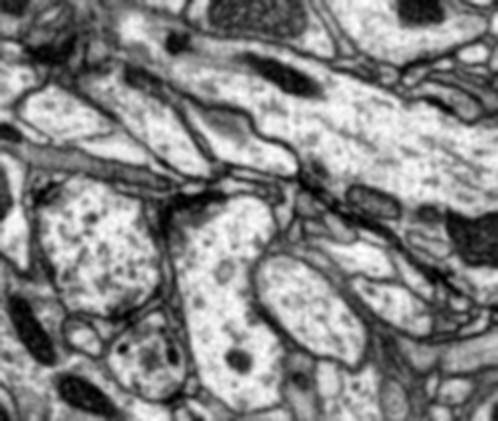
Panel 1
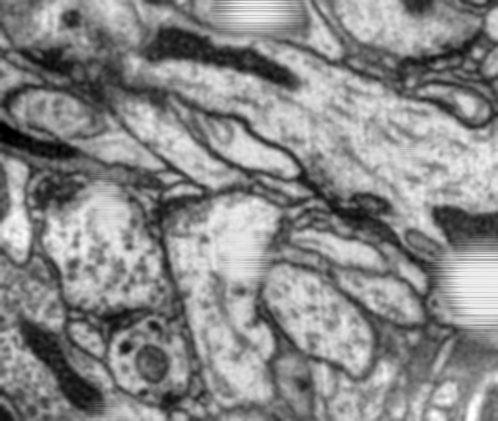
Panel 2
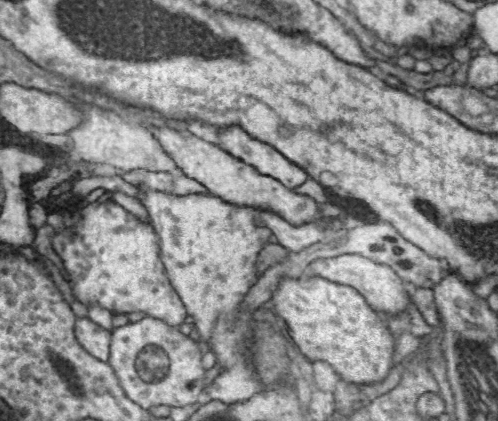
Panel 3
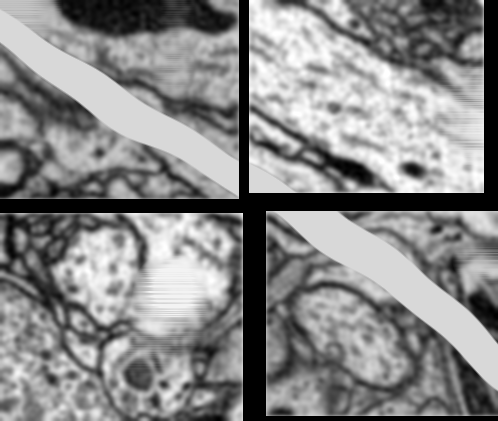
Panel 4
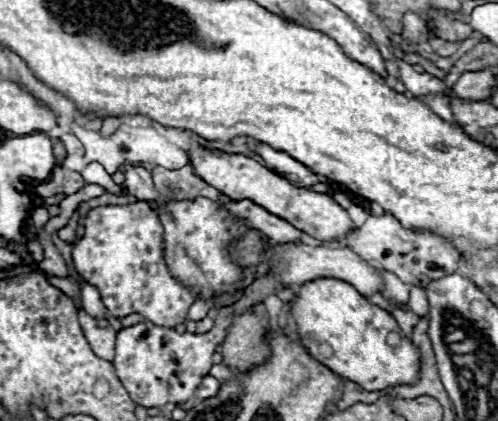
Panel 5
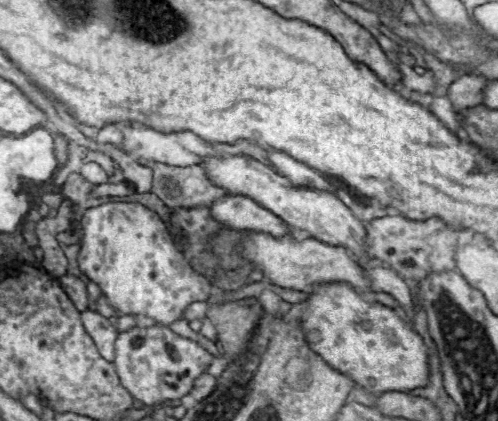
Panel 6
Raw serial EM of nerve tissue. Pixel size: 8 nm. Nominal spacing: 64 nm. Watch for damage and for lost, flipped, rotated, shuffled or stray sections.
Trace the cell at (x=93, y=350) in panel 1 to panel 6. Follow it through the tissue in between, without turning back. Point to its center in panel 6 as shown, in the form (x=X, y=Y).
(x=98, y=328)

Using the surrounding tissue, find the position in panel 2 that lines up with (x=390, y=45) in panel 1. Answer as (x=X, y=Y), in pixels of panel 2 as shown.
(x=390, y=45)

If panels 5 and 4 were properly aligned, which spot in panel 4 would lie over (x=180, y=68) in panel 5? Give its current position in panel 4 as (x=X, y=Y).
(x=180, y=42)

